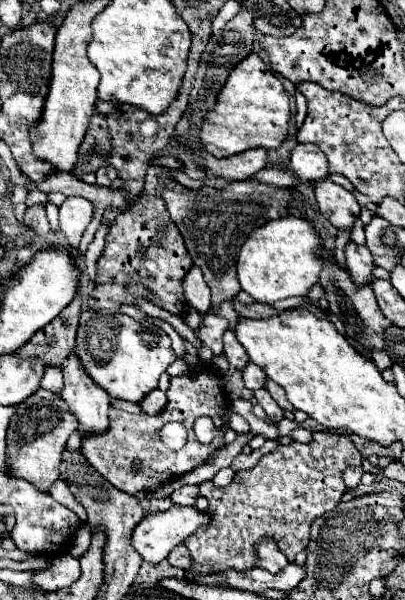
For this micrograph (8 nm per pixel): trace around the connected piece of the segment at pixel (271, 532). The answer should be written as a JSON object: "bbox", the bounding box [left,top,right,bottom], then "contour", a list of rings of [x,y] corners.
{"bbox":[184,431,362,579],"contour":[[[328,431],[314,432],[308,445],[292,441],[290,445],[280,445],[272,453],[264,455],[256,467],[248,471],[236,473],[238,479],[234,479],[228,487],[216,487],[212,481],[200,483],[200,495],[208,499],[212,511],[212,523],[208,527],[198,527],[184,545],[190,549],[192,567],[186,571],[186,575],[192,575],[192,579],[200,579],[200,575],[212,575],[212,573],[224,573],[228,569],[236,571],[248,571],[256,567],[256,543],[260,539],[276,539],[276,545],[286,555],[288,561],[294,561],[294,557],[306,549],[310,539],[310,527],[318,515],[324,515],[336,507],[336,503],[342,501],[342,495],[348,491],[342,481],[342,471],[350,465],[360,465],[362,455],[358,453],[354,441],[350,435],[332,435]]]}

